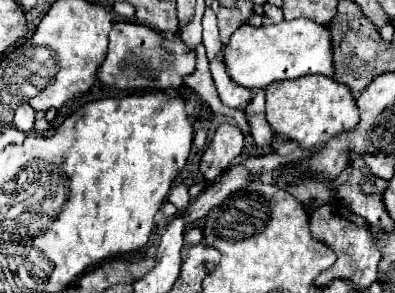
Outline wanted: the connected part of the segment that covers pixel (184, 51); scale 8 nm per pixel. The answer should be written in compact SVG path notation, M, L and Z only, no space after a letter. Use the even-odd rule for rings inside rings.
M116 22L110 32L110 46L108 46L108 56L104 64L98 70L98 80L102 84L122 88L122 90L168 90L168 88L180 88L182 78L192 74L196 68L196 54L176 36L174 44L166 44L166 40L150 30L148 26L142 24L132 24L132 22Z

